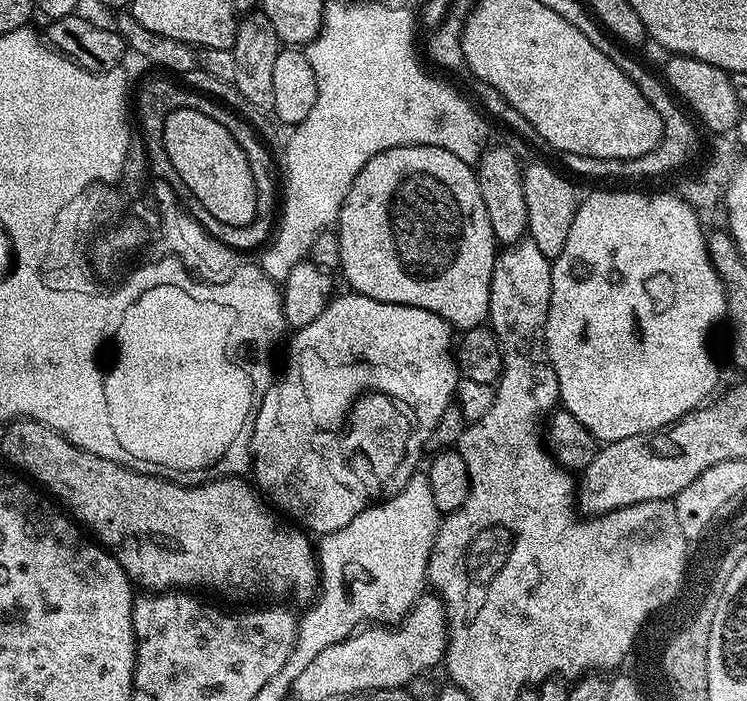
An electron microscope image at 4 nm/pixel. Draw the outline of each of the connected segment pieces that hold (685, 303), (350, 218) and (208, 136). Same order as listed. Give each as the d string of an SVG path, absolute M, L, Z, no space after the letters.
M592 192L577 203L566 246L562 246L562 254L552 260L552 293L546 318L548 360L554 366L554 374L558 378L563 411L574 414L574 418L578 418L578 422L582 422L582 426L586 426L586 430L590 430L597 441L621 440L634 434L659 432L669 424L682 420L687 412L694 412L701 407L713 395L711 392L720 380L720 372L706 346L708 328L714 327L716 320L723 321L726 316L724 287L708 257L706 232L700 229L700 220L695 211L697 209L689 201L676 194L671 196L668 192Z
M419 144L418 146L391 148L378 153L374 158L370 158L370 162L366 162L366 166L362 166L362 170L358 170L358 174L342 202L338 235L340 238L339 271L344 272L345 278L348 279L349 285L347 287L351 291L366 298L374 298L378 302L409 304L410 306L418 306L422 310L430 310L442 317L447 324L451 324L456 330L478 328L487 321L488 307L490 306L490 278L494 274L498 245L492 233L490 218L486 218L486 206L482 203L482 190L478 190L473 165L462 162L462 158L450 154L450 150Z
M180 107L166 118L164 149L178 170L178 178L192 188L200 201L208 204L216 218L246 218L248 216L248 188L246 166L240 166L241 146L221 123L196 109Z

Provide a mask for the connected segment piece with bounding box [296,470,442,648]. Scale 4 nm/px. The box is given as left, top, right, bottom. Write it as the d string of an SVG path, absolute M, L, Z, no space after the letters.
M418 470L398 494L362 510L350 526L321 535L318 595L313 608L299 617L297 647L321 648L334 640L347 640L365 626L392 626L403 620L425 595L428 559L441 519L428 477Z

